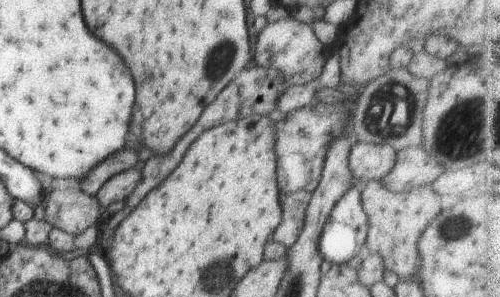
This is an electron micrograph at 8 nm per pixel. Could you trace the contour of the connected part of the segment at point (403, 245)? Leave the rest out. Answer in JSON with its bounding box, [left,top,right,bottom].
[360,180,441,280]

